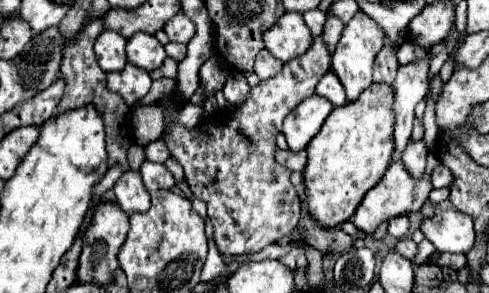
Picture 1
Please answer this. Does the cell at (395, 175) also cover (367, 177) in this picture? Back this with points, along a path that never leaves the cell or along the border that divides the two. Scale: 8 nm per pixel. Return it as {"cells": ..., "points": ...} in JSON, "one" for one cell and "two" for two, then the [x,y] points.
{"cells":"two","points":[[351,220],[358,206],[362,203],[363,197],[380,182],[386,170],[390,167],[392,160]]}

